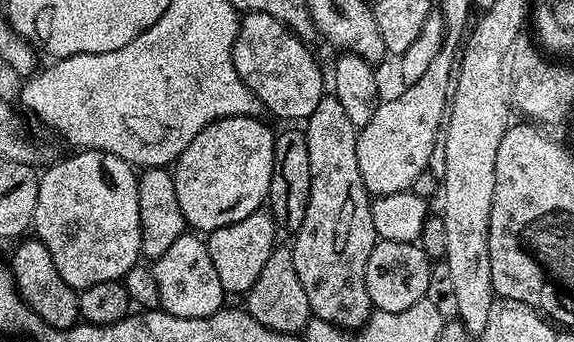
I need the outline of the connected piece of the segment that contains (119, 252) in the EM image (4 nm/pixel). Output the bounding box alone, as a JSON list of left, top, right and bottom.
[32,152,142,290]

